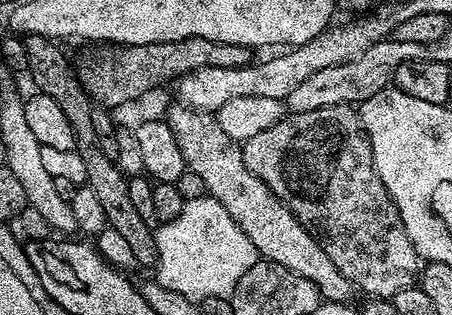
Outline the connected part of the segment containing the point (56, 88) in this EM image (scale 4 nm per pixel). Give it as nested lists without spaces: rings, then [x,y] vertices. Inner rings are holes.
[[[28,35],[23,40],[23,45],[27,51],[27,72],[32,82],[36,84],[34,87],[49,98],[53,98],[57,106],[65,110],[65,118],[69,118],[69,126],[73,126],[76,149],[81,154],[81,158],[85,158],[87,184],[97,194],[101,206],[105,206],[105,218],[108,225],[113,230],[119,231],[129,241],[136,265],[154,265],[157,253],[152,225],[147,224],[145,218],[141,218],[141,214],[137,214],[137,209],[133,207],[133,202],[129,199],[128,177],[124,175],[116,161],[106,156],[97,142],[97,134],[94,133],[92,121],[93,100],[87,89],[83,87],[83,83],[79,81],[76,69],[73,64],[71,68],[66,54],[59,49],[60,45],[50,36]]]

